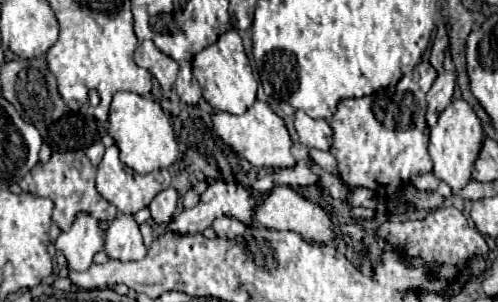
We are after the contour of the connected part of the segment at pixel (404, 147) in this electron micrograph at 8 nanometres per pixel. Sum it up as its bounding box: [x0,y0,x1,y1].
[329,96,433,198]

